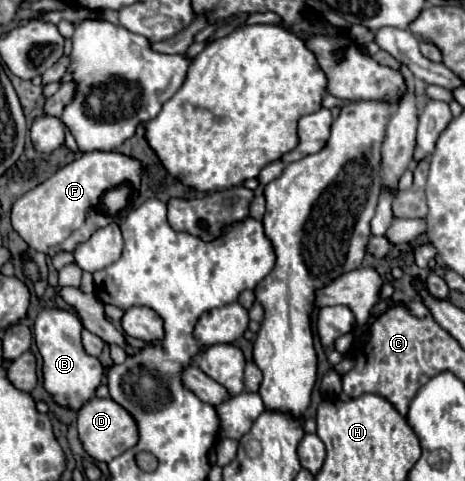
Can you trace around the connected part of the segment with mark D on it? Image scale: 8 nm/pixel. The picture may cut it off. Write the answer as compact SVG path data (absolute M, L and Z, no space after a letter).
M93 397L79 411L79 415L77 415L77 433L79 433L79 439L83 443L83 449L93 459L103 461L103 463L113 461L121 453L125 453L127 449L137 445L137 425L135 425L133 417L129 417L129 413L125 413L125 409L121 409L121 405L117 405L109 397L107 399Z

